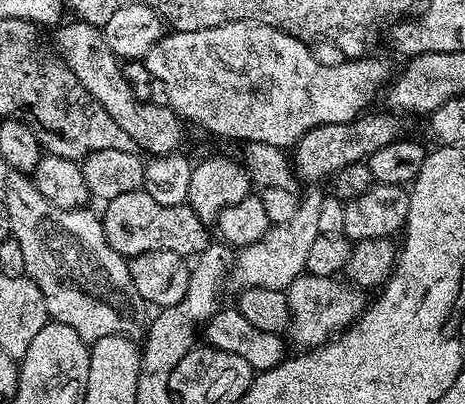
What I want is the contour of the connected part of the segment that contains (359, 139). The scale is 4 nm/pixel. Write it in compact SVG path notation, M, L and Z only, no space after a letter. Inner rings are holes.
M365 113L356 119L355 122L343 122L342 124L324 124L318 128L312 128L310 132L302 135L297 140L290 157L296 171L297 179L301 183L320 184L324 177L334 176L342 168L363 162L378 148L386 148L397 137L400 130L400 122L395 113L372 114Z

